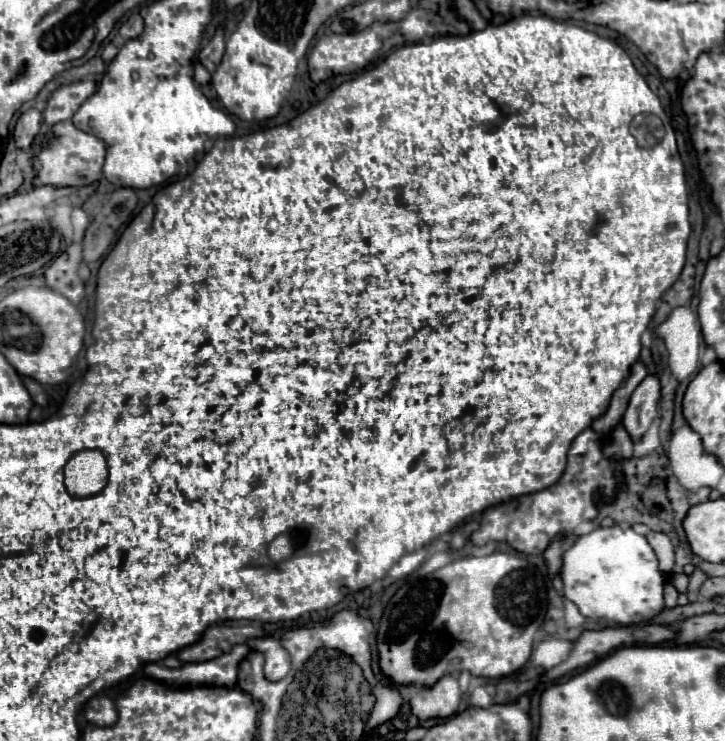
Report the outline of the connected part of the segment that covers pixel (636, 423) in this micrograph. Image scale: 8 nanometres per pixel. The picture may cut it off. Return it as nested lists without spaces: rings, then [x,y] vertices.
[[[648,374],[634,390],[626,410],[626,430],[630,432],[632,440],[640,440],[642,434],[652,424],[652,420],[658,416],[658,400],[660,400],[658,376]]]

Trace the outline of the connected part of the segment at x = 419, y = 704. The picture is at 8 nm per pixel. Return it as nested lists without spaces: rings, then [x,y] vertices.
[[[444,676],[444,678],[440,678],[440,680],[436,682],[436,686],[432,686],[432,688],[420,688],[418,694],[410,698],[412,714],[414,714],[420,722],[430,720],[430,718],[448,718],[448,716],[456,714],[458,704],[460,704],[460,688],[458,688],[456,676]]]

